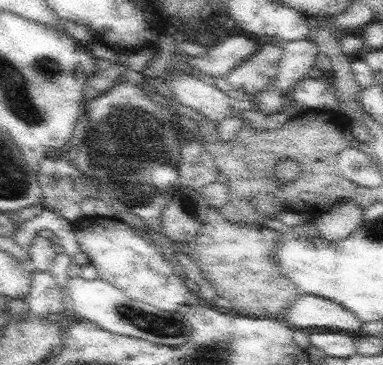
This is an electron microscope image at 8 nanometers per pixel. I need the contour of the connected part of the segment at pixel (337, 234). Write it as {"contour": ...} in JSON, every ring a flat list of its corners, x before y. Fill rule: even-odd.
{"contour":[[343,201,333,205,329,213,322,213,313,222,318,227,321,238,335,242,345,239,363,225,365,212,359,204]]}

